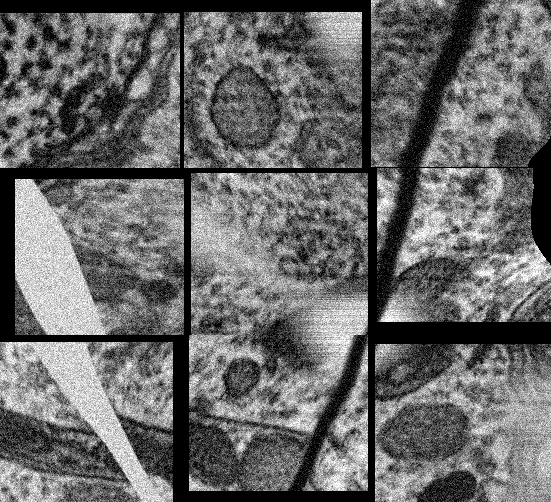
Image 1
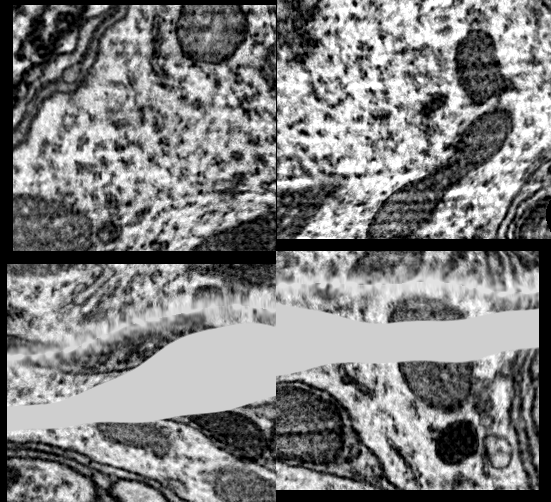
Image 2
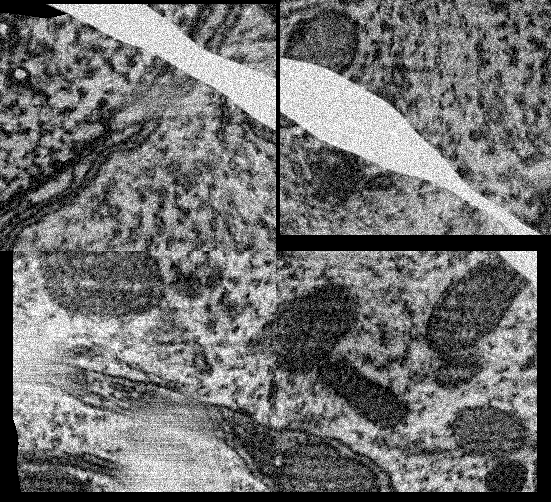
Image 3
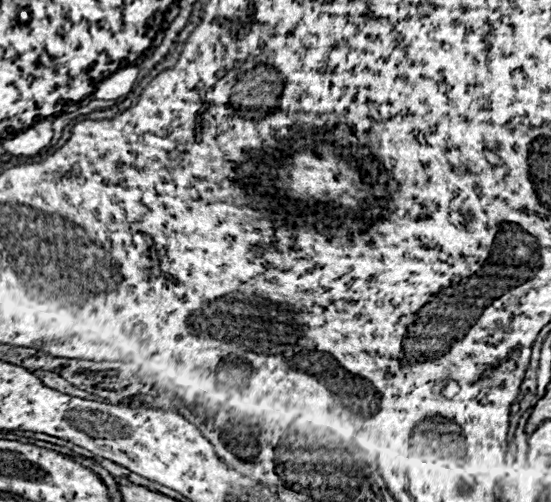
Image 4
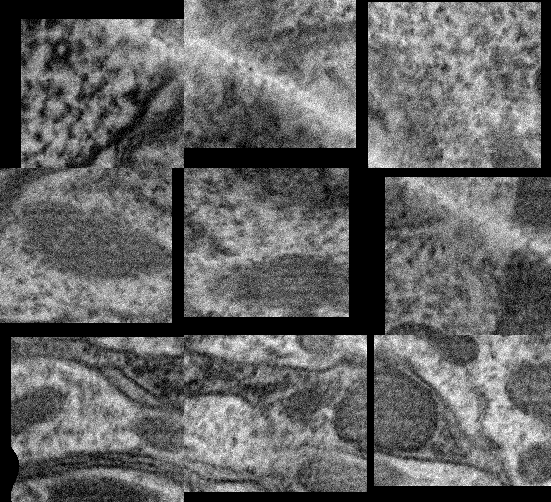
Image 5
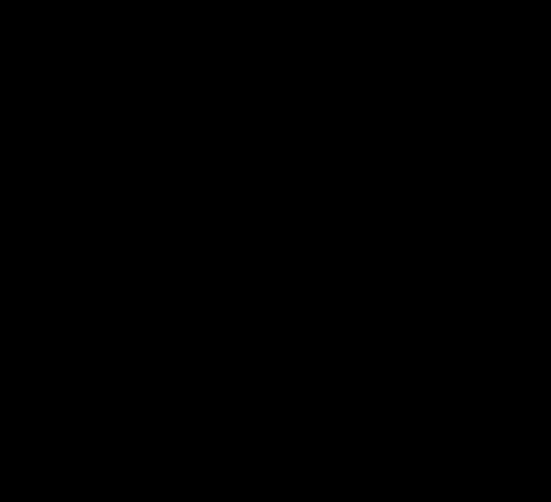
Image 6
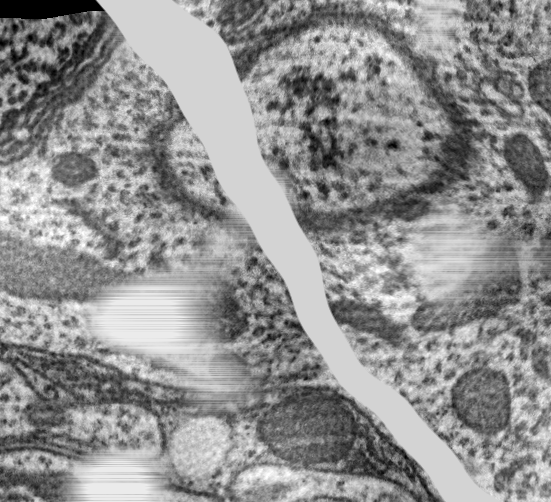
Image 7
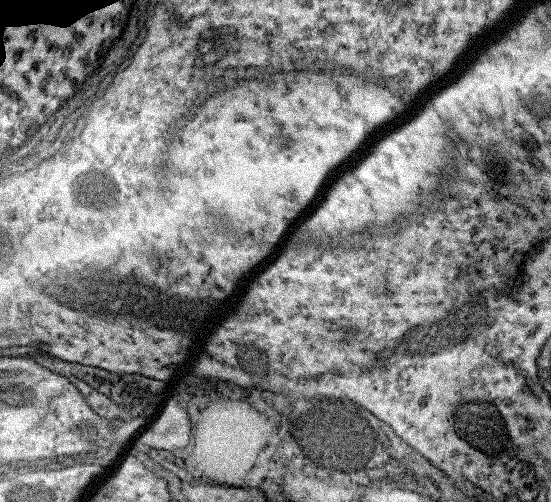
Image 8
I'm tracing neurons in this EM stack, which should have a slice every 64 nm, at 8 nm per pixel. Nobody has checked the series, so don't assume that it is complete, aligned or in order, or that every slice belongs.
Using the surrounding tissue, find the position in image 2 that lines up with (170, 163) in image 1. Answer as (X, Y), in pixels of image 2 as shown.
(126, 82)

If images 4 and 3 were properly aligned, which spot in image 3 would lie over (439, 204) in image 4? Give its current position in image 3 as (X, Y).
(474, 162)

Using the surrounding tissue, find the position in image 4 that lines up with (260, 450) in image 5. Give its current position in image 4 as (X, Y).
(199, 471)

